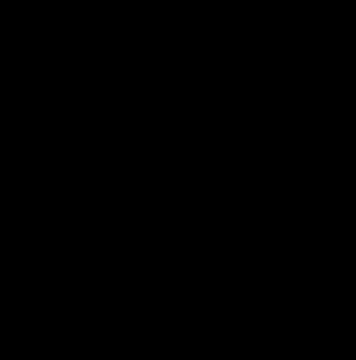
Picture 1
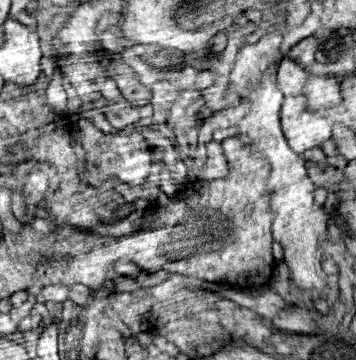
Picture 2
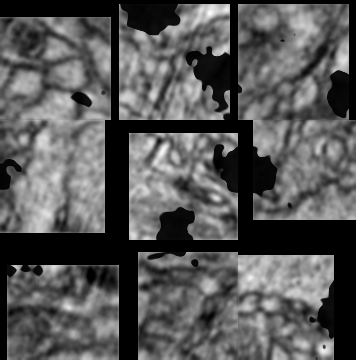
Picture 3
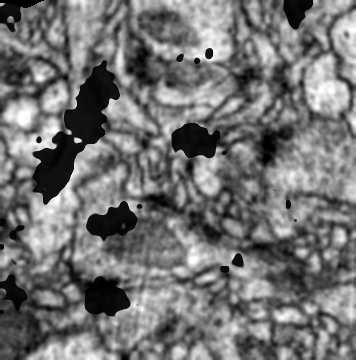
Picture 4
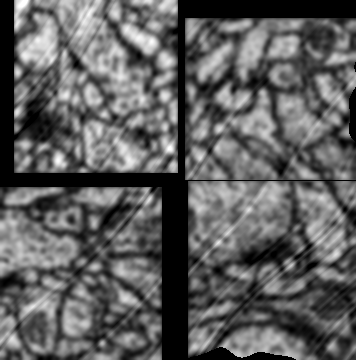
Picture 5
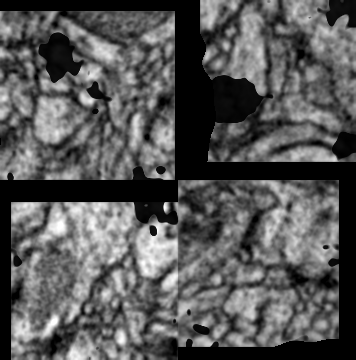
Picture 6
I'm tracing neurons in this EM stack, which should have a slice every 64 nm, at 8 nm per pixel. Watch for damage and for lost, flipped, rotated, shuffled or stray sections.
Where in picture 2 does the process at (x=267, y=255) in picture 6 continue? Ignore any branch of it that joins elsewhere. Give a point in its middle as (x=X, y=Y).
(x=58, y=294)

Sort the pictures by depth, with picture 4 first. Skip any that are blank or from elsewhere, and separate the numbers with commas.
4, 2, 3, 5, 6

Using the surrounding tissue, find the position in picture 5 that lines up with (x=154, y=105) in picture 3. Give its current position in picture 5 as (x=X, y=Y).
(x=195, y=110)

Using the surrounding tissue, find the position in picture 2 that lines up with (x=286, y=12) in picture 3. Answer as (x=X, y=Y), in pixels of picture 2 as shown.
(x=95, y=27)

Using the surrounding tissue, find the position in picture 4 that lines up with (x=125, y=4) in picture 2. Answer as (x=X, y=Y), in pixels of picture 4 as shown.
(x=233, y=32)

